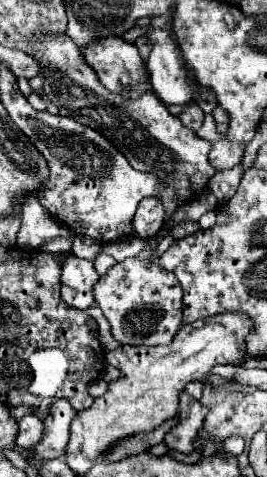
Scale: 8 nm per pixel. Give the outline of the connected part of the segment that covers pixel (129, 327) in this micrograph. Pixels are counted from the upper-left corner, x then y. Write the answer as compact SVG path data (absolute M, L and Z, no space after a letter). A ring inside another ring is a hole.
M140 257L114 263L94 285L94 299L110 323L112 337L122 345L166 345L182 323L182 287L178 279Z

